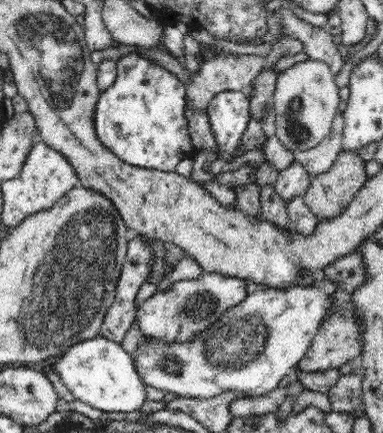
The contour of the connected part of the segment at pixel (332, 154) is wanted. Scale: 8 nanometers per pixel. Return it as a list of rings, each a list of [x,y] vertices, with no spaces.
[[[336,112],[328,137],[324,137],[320,144],[312,150],[296,151],[295,160],[304,165],[311,176],[318,176],[326,172],[342,152],[343,141],[343,113]]]

